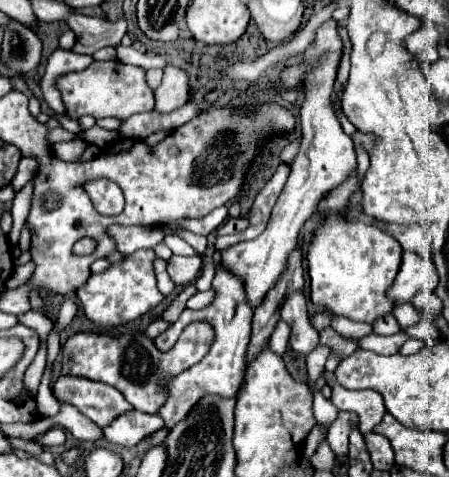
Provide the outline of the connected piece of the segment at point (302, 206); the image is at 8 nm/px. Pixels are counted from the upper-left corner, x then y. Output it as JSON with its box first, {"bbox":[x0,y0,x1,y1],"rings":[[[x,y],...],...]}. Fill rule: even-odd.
{"bbox":[222,18,356,306],"rings":[[[330,18],[322,22],[314,34],[316,34],[316,40],[304,52],[304,64],[308,66],[308,70],[304,78],[304,104],[300,110],[302,142],[290,166],[290,176],[272,208],[272,216],[266,230],[254,240],[246,240],[222,250],[222,262],[228,264],[244,280],[248,300],[250,304],[256,304],[256,306],[264,300],[266,292],[274,286],[274,280],[278,280],[278,276],[284,272],[286,256],[294,250],[298,232],[302,224],[312,216],[314,204],[318,204],[320,196],[330,192],[330,188],[336,188],[342,180],[346,180],[346,176],[352,170],[356,170],[356,154],[354,154],[352,138],[344,134],[332,110],[334,82],[336,82],[338,64],[344,50],[342,38],[338,34],[338,22]]]}

